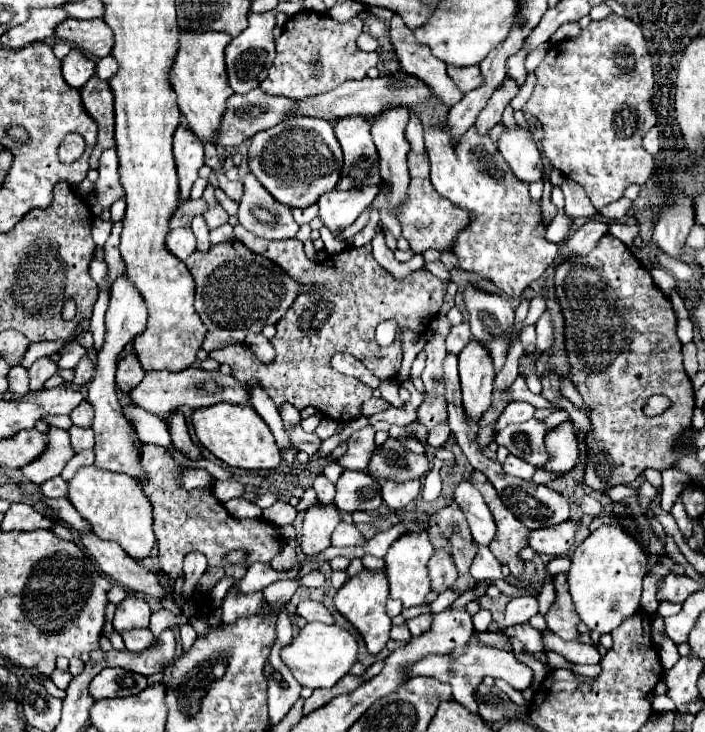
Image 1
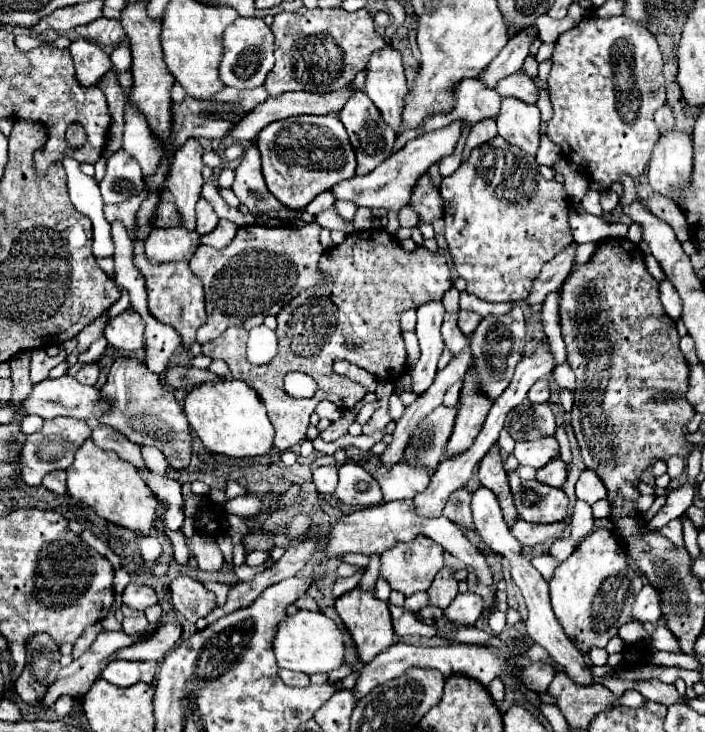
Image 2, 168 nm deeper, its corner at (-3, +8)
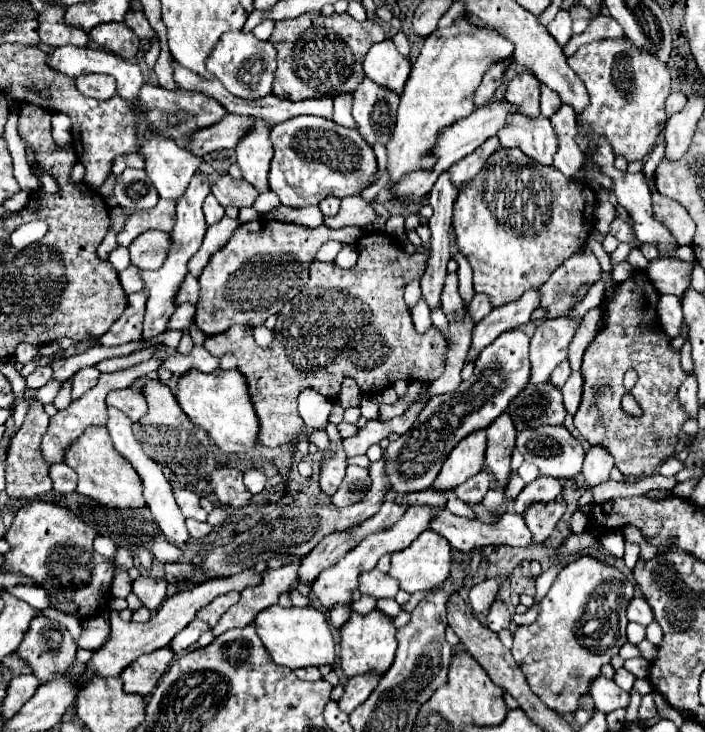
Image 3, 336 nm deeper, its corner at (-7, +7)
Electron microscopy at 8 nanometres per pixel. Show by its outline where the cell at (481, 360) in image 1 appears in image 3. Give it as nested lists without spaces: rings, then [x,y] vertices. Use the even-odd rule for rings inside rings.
[[[476,430],[474,434],[468,434],[466,438],[462,438],[462,442],[454,446],[454,450],[450,452],[432,488],[450,490],[466,482],[470,476],[478,474],[484,464],[484,452],[486,452],[484,430]]]

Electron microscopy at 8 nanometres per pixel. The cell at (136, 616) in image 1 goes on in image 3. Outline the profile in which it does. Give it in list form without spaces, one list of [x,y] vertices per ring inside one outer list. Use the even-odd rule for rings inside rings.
[[[140,576],[132,582],[132,592],[150,610],[158,610],[158,606],[164,602],[166,588],[168,588],[166,580],[154,580],[154,578],[144,578],[144,576]]]

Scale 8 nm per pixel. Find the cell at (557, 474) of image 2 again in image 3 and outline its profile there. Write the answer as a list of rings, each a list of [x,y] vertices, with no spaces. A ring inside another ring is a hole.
[[[538,476],[534,482],[526,484],[514,502],[514,512],[522,514],[532,502],[552,502],[562,492],[562,484],[558,478]]]

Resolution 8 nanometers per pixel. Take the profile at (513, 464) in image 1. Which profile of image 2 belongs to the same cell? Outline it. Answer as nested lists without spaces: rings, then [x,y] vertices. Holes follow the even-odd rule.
[[[556,435],[540,437],[536,441],[518,441],[514,457],[518,459],[520,465],[530,465],[534,469],[540,469],[548,461],[560,457],[560,445],[556,441]]]

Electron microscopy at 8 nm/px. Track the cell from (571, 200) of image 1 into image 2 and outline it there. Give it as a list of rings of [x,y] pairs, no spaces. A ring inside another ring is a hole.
[[[588,189],[588,193],[584,195],[584,199],[580,201],[580,205],[584,207],[584,211],[596,215],[596,217],[602,217],[602,207],[600,207],[600,193],[598,191],[592,191]]]

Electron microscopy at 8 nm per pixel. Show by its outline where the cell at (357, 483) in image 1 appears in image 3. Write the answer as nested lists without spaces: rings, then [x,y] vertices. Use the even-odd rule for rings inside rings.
[[[348,466],[344,482],[338,488],[338,492],[332,496],[332,502],[338,508],[346,508],[346,506],[352,506],[352,504],[360,502],[366,496],[368,490],[370,490],[368,470],[360,468],[360,466]]]

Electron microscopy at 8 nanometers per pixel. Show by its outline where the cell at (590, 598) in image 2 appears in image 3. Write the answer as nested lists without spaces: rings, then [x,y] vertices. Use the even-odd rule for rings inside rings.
[[[580,556],[578,560],[564,566],[554,580],[552,588],[540,604],[540,614],[534,624],[518,626],[514,632],[512,656],[518,668],[524,672],[532,692],[556,712],[574,712],[578,708],[578,698],[588,692],[588,682],[600,676],[600,668],[618,654],[620,646],[626,642],[626,606],[634,598],[634,584],[614,566],[600,562],[594,556]]]

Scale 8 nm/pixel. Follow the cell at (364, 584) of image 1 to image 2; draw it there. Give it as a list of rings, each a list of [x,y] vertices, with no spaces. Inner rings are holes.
[[[354,589],[346,595],[342,595],[340,599],[336,599],[336,613],[340,615],[340,619],[344,621],[346,629],[352,635],[352,641],[356,645],[358,651],[358,659],[362,663],[372,661],[378,653],[386,651],[392,643],[394,643],[394,629],[392,629],[392,619],[390,619],[390,611],[388,611],[388,603],[380,601],[374,597],[374,591],[362,591],[362,589]]]

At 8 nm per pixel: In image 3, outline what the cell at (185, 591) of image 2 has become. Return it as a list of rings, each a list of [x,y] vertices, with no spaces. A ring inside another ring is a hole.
[[[238,592],[222,594],[222,596],[214,598],[212,602],[208,602],[208,606],[204,606],[202,610],[198,610],[196,618],[198,618],[198,620],[204,620],[210,628],[214,628],[214,626],[216,626],[216,622],[222,618],[222,614],[224,614],[232,604],[236,604],[236,602],[238,602],[238,598],[240,598],[240,594],[238,594]]]

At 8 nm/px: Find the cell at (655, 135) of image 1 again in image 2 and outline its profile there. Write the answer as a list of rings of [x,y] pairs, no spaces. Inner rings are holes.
[[[661,107],[654,114],[654,121],[660,129],[660,133],[666,133],[666,129],[674,127],[674,115],[670,107]]]

